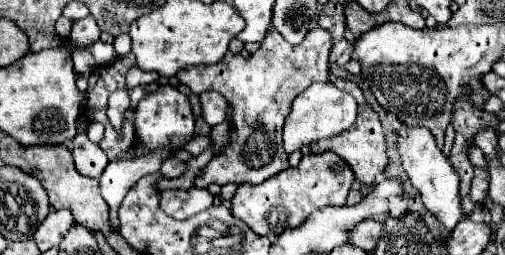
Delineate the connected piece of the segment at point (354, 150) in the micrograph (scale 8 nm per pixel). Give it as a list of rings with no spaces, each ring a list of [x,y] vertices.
[[[337,78],[337,80],[335,80],[335,86],[337,86],[339,90],[349,92],[349,94],[357,100],[357,104],[359,104],[357,122],[353,124],[353,130],[347,130],[345,134],[339,134],[337,138],[327,138],[327,140],[321,140],[321,142],[313,142],[313,144],[311,144],[311,152],[313,152],[313,154],[323,154],[323,152],[331,150],[331,152],[339,154],[339,156],[353,168],[357,180],[361,180],[363,184],[371,184],[377,176],[381,176],[381,172],[383,172],[385,166],[387,166],[383,126],[381,126],[381,122],[379,122],[377,112],[373,112],[373,110],[367,106],[367,102],[365,102],[365,98],[363,98],[363,92],[359,90],[359,86],[357,86],[355,82]]]

